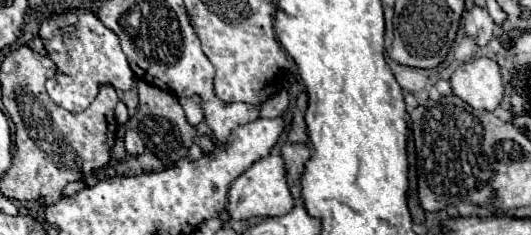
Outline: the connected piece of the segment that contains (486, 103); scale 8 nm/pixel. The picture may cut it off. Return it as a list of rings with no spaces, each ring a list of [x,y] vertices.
[[[475,58],[461,64],[449,82],[453,94],[477,110],[493,112],[505,94],[499,64],[489,58]]]

